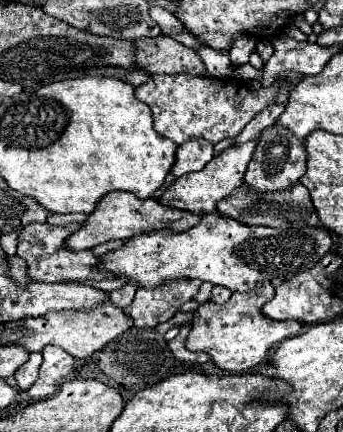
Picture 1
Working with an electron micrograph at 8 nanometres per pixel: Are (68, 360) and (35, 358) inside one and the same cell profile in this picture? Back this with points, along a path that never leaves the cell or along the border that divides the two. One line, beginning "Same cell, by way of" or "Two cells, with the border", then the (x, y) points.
Two cells, with the border (24, 394), (36, 382), (36, 379), (38, 379), (39, 377), (40, 365), (42, 365), (43, 363), (43, 357), (41, 353)

